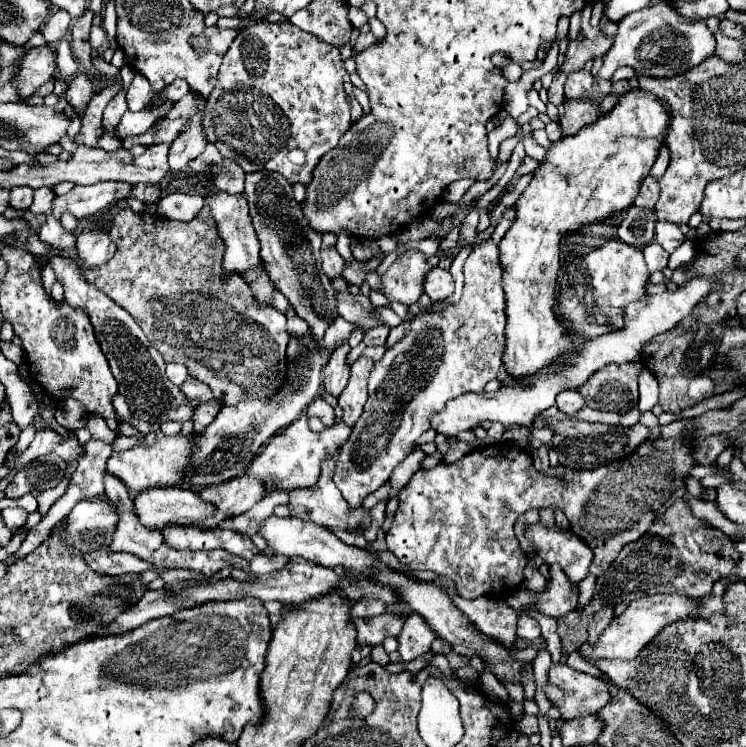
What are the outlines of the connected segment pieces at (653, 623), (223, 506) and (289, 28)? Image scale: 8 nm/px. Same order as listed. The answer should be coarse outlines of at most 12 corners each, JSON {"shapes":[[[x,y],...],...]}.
{"shapes":[[[676,592],[630,602],[584,660],[634,660],[662,626],[724,612],[722,598],[700,606]],[[244,474],[204,488],[218,506],[202,528],[250,510],[268,494],[268,478]],[[238,32],[204,132],[306,186],[352,124],[340,50]]]}

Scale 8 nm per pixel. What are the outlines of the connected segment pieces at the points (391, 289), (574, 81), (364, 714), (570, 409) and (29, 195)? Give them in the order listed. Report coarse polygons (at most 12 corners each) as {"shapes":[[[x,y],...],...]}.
{"shapes":[[[406,250],[382,276],[384,294],[406,306],[424,292],[428,256]],[[574,72],[564,86],[566,98],[594,100],[590,72]],[[356,692],[352,718],[368,718],[376,708],[370,692]],[[560,392],[556,406],[570,416],[584,408],[580,392]],[[28,186],[10,190],[10,206],[28,210],[34,190]]]}

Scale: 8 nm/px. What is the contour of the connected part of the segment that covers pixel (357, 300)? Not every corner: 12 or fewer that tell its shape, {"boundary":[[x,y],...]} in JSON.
{"boundary":[[338,292],[338,314],[362,330],[384,326],[368,296]]}

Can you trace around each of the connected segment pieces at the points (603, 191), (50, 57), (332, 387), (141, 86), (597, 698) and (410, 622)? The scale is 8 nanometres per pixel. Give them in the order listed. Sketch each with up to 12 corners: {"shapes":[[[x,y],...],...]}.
{"shapes":[[[634,88],[554,142],[500,242],[504,366],[570,360],[560,238],[634,204],[670,108]],[[32,48],[22,64],[22,98],[54,78],[56,50]],[[348,342],[324,366],[324,388],[338,396],[350,380]],[[136,74],[126,90],[128,110],[142,110],[156,92],[148,80]],[[550,666],[548,680],[570,696],[564,720],[596,714],[610,700],[604,680]],[[412,612],[404,624],[400,656],[410,662],[424,656],[436,632]]]}

